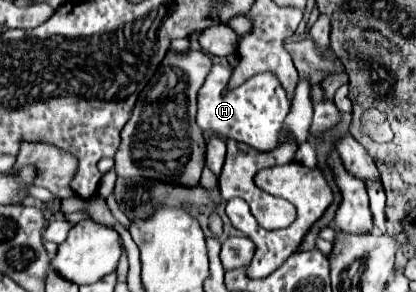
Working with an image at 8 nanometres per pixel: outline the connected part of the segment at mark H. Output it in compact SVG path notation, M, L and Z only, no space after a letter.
M214 64L211 68L197 97L197 125L207 133L235 139L251 147L275 147L281 123L291 105L285 89L281 83L277 83L273 73L261 73L247 79L241 87L228 91L226 86L231 77L231 68L229 64Z

